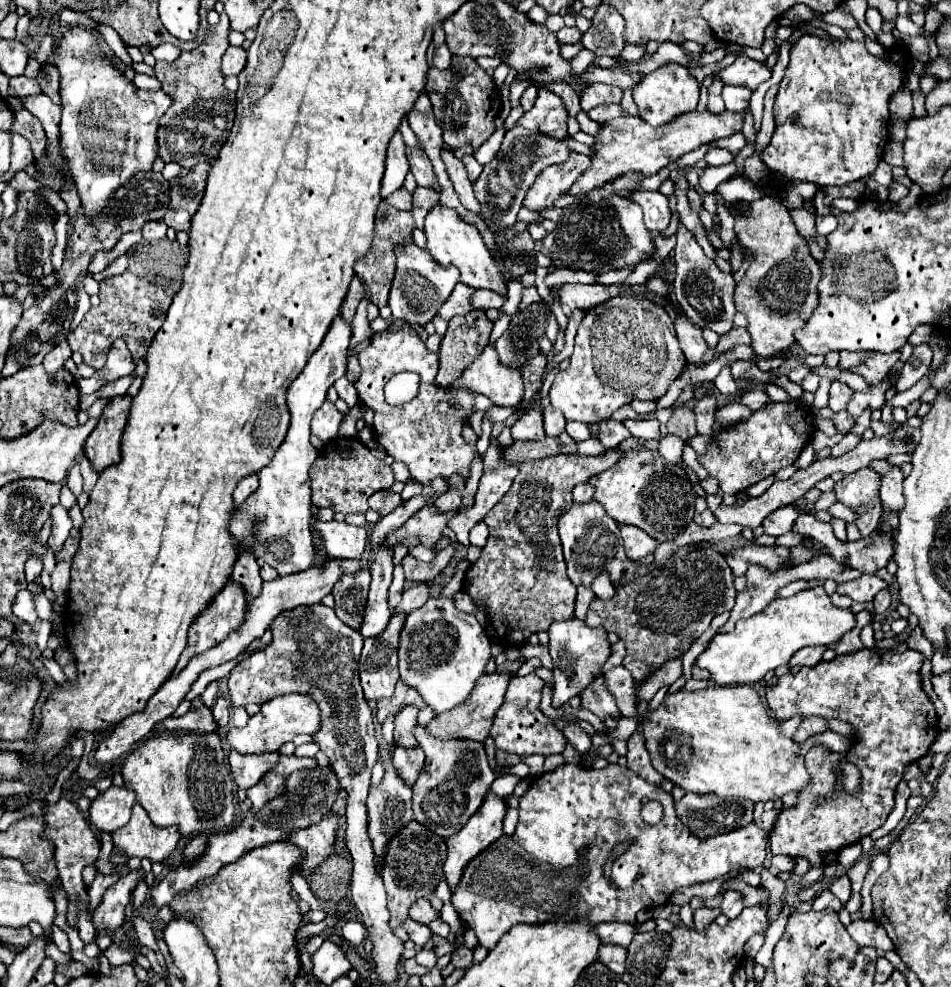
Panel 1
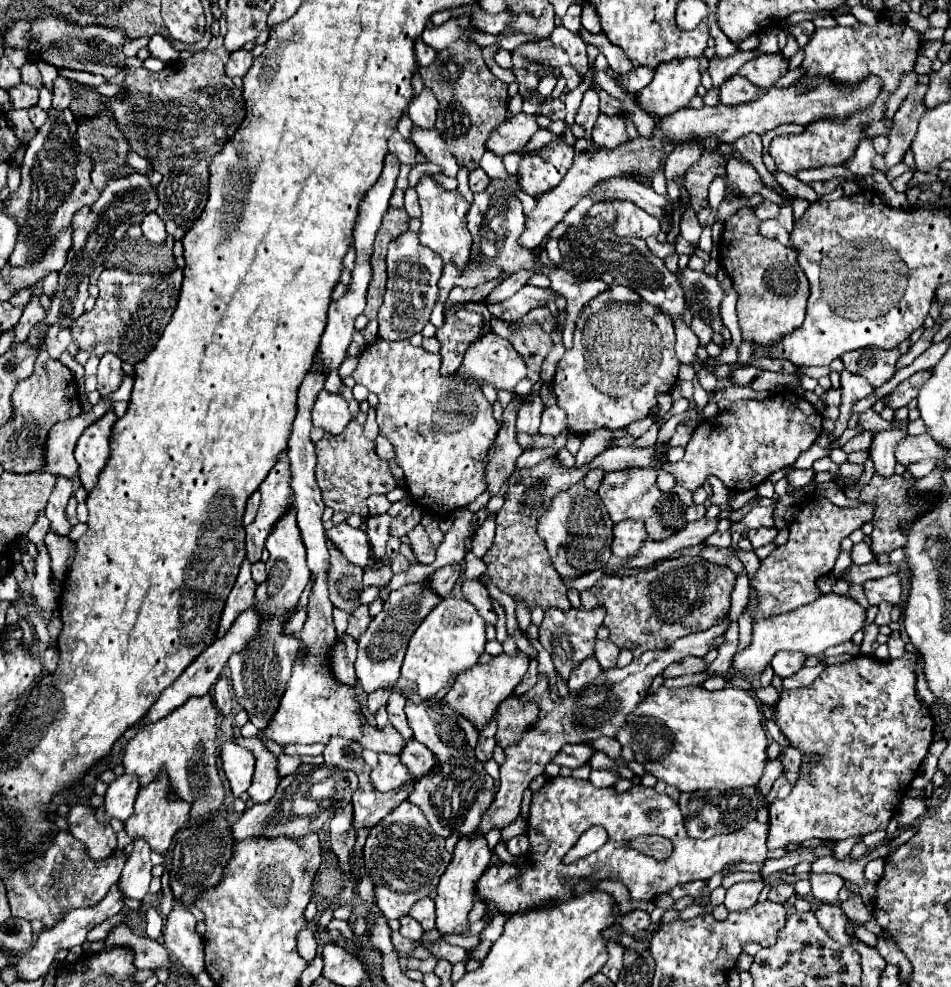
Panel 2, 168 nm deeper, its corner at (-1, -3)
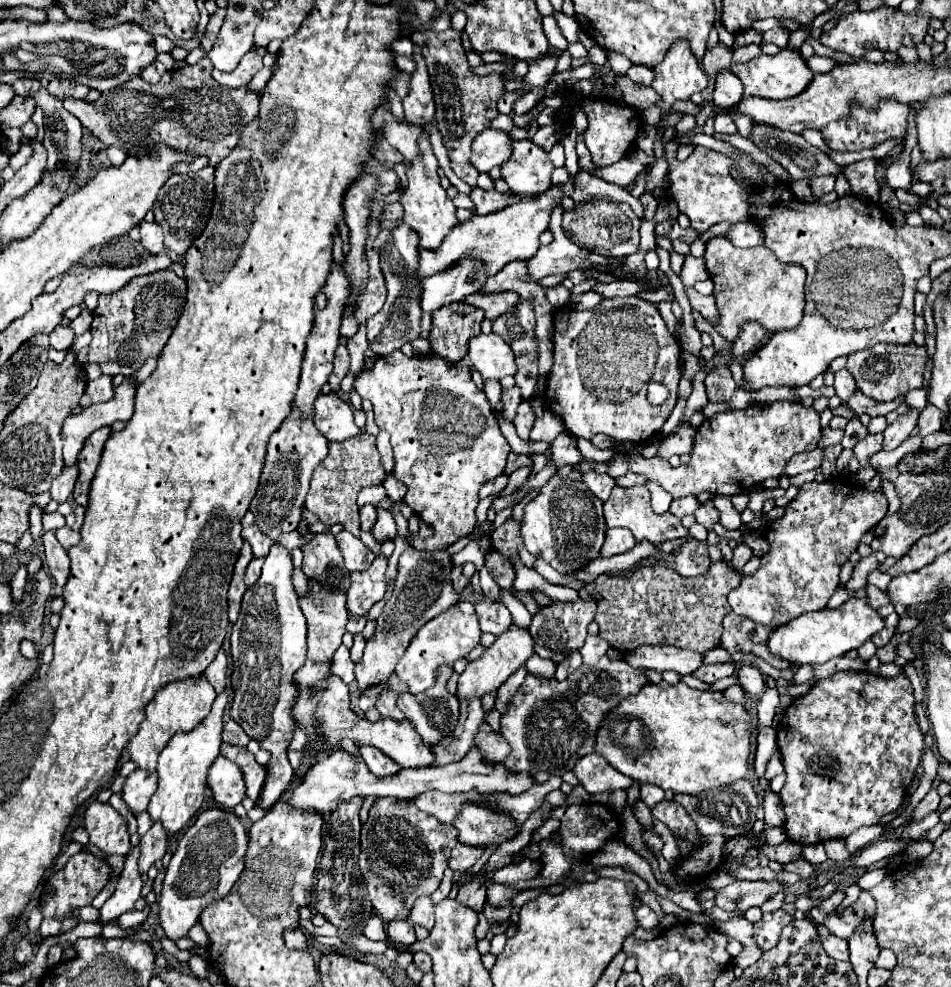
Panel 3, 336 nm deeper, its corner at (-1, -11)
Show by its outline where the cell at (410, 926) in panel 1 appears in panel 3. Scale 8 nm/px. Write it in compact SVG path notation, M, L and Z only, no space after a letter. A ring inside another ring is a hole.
M390 921L386 925L386 933L392 941L398 941L398 943L406 943L406 945L412 945L416 941L416 935L414 935L414 929L408 921Z

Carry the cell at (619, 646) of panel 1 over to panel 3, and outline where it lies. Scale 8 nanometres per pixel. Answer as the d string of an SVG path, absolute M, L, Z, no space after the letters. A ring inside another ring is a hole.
M588 635L588 637L586 637L586 643L584 643L578 651L580 651L580 655L582 655L582 661L584 661L586 665L592 665L592 663L596 663L596 659L604 657L608 649L610 649L610 647L608 647L608 641L600 639L598 635Z

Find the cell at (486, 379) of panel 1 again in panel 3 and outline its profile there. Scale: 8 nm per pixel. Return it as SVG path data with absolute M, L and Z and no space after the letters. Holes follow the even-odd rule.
M480 333L472 337L468 359L484 379L500 379L506 375L514 375L516 371L510 345L496 333Z

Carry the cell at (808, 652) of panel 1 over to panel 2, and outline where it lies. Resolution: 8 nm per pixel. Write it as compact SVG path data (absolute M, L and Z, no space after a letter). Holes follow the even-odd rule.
M778 651L776 659L772 659L772 669L778 677L790 677L802 669L806 657L796 651Z

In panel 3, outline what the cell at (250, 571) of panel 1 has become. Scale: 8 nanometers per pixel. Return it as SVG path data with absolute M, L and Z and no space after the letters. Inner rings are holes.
M292 405L292 413L270 435L260 485L256 497L250 503L250 511L256 517L256 525L260 527L260 531L264 531L264 535L278 539L278 535L290 533L298 527L312 471L318 467L320 461L326 459L326 455L328 455L328 439L324 439L324 435L316 431L312 417L302 419L300 409Z

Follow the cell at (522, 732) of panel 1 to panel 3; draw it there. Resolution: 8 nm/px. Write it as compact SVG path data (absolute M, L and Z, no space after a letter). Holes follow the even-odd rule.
M590 753L580 759L574 767L574 775L578 777L580 785L590 793L590 795L600 795L604 791L616 791L616 789L628 789L634 781L620 775L614 767L608 767L600 755Z

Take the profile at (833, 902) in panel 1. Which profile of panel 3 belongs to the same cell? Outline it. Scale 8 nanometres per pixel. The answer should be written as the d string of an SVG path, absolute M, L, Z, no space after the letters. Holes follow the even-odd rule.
M824 925L818 927L818 933L820 933L820 939L822 939L822 945L826 949L826 953L836 959L836 961L848 961L848 941L844 939L838 939L836 935L832 935Z

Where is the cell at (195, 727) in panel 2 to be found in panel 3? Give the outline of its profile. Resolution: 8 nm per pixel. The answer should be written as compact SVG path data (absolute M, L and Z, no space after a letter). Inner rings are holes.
M202 673L164 685L154 695L154 699L146 705L146 719L142 721L138 735L128 745L132 761L140 769L154 771L156 769L156 759L158 759L160 751L164 749L164 745L170 741L170 737L180 729L182 731L192 731L196 725L200 725L202 719L208 715L214 699L216 699L216 691Z

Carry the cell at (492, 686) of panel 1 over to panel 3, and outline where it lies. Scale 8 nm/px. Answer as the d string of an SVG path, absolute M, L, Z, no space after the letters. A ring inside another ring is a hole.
M510 625L508 631L496 637L496 641L484 649L480 659L474 659L466 665L466 669L460 673L458 679L458 699L472 699L472 697L482 697L488 691L498 689L518 667L522 667L530 657L534 655L534 639L530 633L518 625Z

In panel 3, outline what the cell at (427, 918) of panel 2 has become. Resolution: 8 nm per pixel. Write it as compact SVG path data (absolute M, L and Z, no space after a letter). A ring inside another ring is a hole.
M426 895L418 897L416 903L412 905L410 919L412 919L412 923L422 925L424 929L430 931L434 927L434 903L432 903L432 899Z

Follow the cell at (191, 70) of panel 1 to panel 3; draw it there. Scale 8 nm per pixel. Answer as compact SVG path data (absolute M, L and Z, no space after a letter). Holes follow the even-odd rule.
M204 57L196 65L166 71L158 85L136 77L116 89L104 91L94 103L64 99L64 109L104 145L116 145L128 155L140 155L150 151L154 143L166 143L176 151L196 151L208 159L224 159L234 149L240 131L258 115L260 93L246 87L220 87L210 73L212 61ZM180 113L186 117L176 117ZM188 113L198 113L200 117L188 117Z

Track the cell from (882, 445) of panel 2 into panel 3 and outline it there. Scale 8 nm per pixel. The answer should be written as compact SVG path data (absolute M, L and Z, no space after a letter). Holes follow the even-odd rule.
M908 409L906 415L900 415L892 425L888 425L884 431L884 451L892 451L902 441L906 441L910 431L918 425L918 417L920 417L918 409Z

